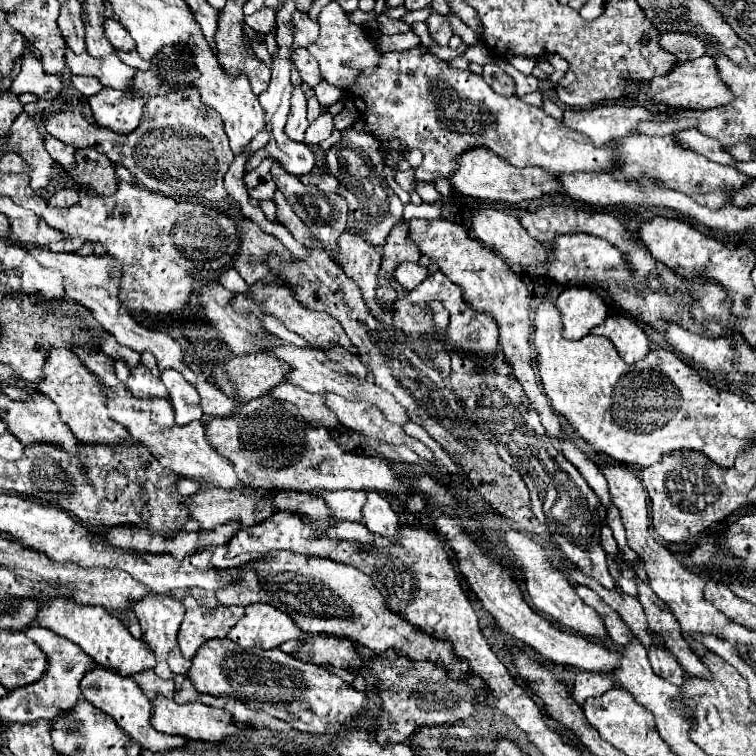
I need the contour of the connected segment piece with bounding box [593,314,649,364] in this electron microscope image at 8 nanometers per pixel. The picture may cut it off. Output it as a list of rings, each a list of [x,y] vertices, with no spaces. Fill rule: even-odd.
[[[625,314],[607,316],[603,324],[593,328],[593,334],[607,336],[627,364],[635,364],[649,352],[649,338],[645,330],[631,316]]]

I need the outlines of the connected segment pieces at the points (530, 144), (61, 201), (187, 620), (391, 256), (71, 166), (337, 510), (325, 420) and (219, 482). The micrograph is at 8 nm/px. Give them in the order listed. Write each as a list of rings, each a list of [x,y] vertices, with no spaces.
[[[329,2],[321,14],[321,36],[317,44],[311,44],[307,50],[309,54],[319,62],[321,76],[329,84],[341,86],[345,90],[353,92],[355,106],[365,120],[365,132],[377,136],[385,150],[405,150],[405,148],[419,148],[423,152],[423,164],[415,168],[415,178],[433,182],[435,178],[447,178],[455,170],[455,156],[475,148],[475,146],[487,146],[501,158],[513,162],[515,166],[539,166],[547,172],[607,172],[613,178],[619,180],[635,180],[643,174],[657,176],[665,182],[665,186],[685,192],[687,196],[701,196],[707,192],[737,192],[745,184],[751,182],[751,178],[743,172],[739,172],[733,166],[723,166],[717,162],[707,160],[705,156],[693,152],[693,150],[681,150],[675,146],[673,136],[625,136],[617,140],[613,148],[597,148],[587,136],[581,136],[579,132],[573,132],[567,128],[561,120],[555,120],[547,116],[541,108],[529,106],[523,100],[511,96],[499,96],[481,76],[463,72],[457,68],[449,68],[443,60],[437,60],[427,48],[415,46],[403,52],[389,52],[381,54],[371,46],[369,35],[365,34],[362,26],[353,24],[345,10],[337,2]]]
[[[61,188],[49,198],[49,204],[53,204],[53,206],[69,206],[69,204],[75,204],[77,200],[79,200],[79,192],[75,188]]]
[[[193,596],[183,600],[187,612],[179,628],[179,648],[185,658],[193,658],[199,644],[209,638],[225,638],[229,628],[243,616],[243,606],[199,606]]]
[[[401,222],[393,226],[393,230],[387,236],[385,248],[383,248],[383,260],[379,270],[379,286],[377,286],[377,298],[383,304],[393,304],[397,300],[397,290],[393,290],[391,282],[395,282],[395,270],[401,262],[417,262],[421,258],[419,248],[407,240],[407,224]]]
[[[45,134],[45,148],[65,168],[65,172],[73,174],[77,170],[77,158],[75,158],[77,148],[53,138],[51,134]]]
[[[339,490],[339,492],[313,492],[317,496],[325,496],[329,508],[333,508],[331,516],[335,518],[347,518],[353,522],[363,520],[363,506],[367,502],[367,492],[359,490]]]
[[[285,382],[285,384],[277,384],[271,390],[271,396],[281,402],[289,402],[289,404],[297,406],[303,420],[313,426],[321,426],[321,428],[329,428],[329,430],[341,428],[335,412],[327,408],[323,394],[311,394],[311,392],[305,392],[303,388],[297,388],[295,384]]]
[[[75,348],[73,352],[83,360],[83,364],[91,372],[95,372],[99,376],[99,380],[105,386],[109,386],[107,408],[109,408],[109,414],[113,416],[113,420],[119,420],[119,424],[125,424],[129,428],[129,432],[133,432],[133,436],[137,436],[137,440],[141,440],[141,444],[145,448],[149,448],[149,452],[153,452],[153,456],[161,462],[161,466],[173,470],[177,476],[189,478],[203,486],[215,486],[215,488],[223,488],[223,490],[241,490],[241,492],[247,490],[247,486],[237,478],[235,466],[231,464],[231,460],[217,454],[205,440],[203,422],[177,426],[175,412],[173,412],[173,406],[169,400],[163,400],[163,398],[161,400],[139,400],[139,398],[133,398],[125,390],[125,384],[115,378],[113,358],[105,356],[99,350]]]

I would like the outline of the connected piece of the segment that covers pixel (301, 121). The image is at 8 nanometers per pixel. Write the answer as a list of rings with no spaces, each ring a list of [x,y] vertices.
[[[295,88],[293,96],[291,96],[291,112],[287,116],[285,134],[291,140],[301,142],[307,126],[309,126],[309,122],[307,122],[307,98],[305,98],[305,94],[303,94],[301,88]]]

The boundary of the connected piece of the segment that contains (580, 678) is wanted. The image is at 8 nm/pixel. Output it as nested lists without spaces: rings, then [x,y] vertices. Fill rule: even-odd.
[[[579,672],[573,684],[573,698],[577,704],[583,704],[589,696],[601,696],[613,688],[613,680],[607,674]]]

